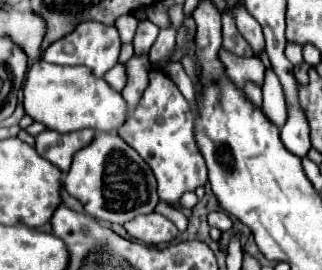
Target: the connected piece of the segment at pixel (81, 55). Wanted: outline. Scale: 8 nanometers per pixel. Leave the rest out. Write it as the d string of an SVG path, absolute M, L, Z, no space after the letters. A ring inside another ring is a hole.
M82 22L76 26L74 32L70 32L68 36L56 40L54 44L50 44L42 58L50 64L62 64L62 66L88 66L92 70L92 74L96 74L98 78L104 76L110 68L114 68L118 64L118 56L120 56L120 36L118 30L114 26L106 26L100 22Z

